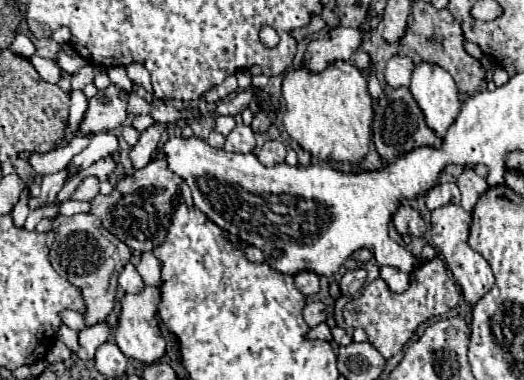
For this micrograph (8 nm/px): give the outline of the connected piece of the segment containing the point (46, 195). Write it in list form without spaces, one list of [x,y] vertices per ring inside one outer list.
[[[66,166],[64,170],[56,172],[56,174],[48,174],[48,176],[42,176],[42,192],[40,192],[40,198],[30,198],[30,208],[38,208],[42,204],[50,204],[56,200],[56,194],[60,192],[60,188],[66,184],[68,180],[68,174],[70,172],[76,172],[74,168]]]

